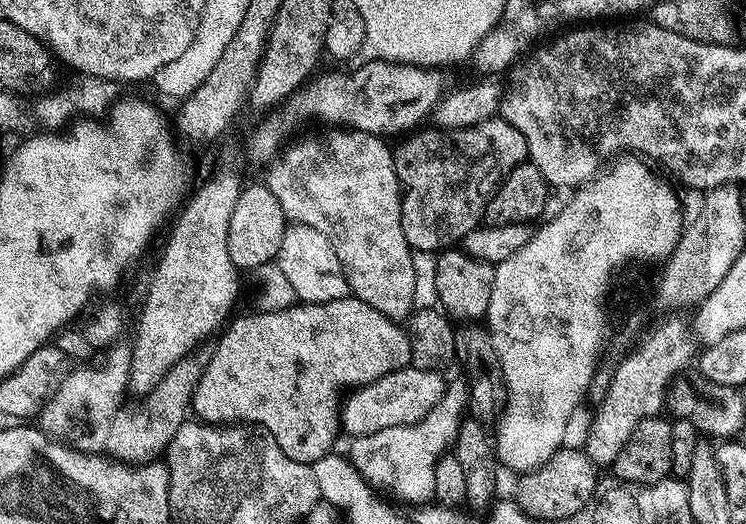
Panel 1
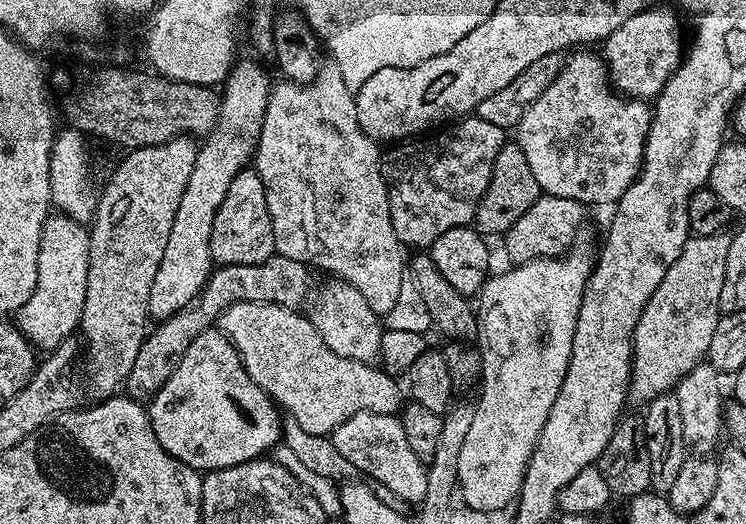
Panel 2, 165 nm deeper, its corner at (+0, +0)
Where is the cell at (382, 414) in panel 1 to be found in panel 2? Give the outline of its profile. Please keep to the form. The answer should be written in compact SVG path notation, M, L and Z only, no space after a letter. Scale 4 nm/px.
M241 300L238 304L231 304L220 314L218 328L240 352L244 368L254 383L272 397L289 417L296 419L301 430L308 434L328 436L335 428L342 426L344 420L359 412L390 416L401 411L400 388L396 385L395 375L371 364L354 362L350 358L334 354L334 350L326 346L315 323L299 316L300 314L299 311L277 304L257 304L255 300Z

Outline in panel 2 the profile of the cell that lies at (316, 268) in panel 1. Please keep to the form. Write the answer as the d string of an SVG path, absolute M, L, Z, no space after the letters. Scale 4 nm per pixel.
M332 278L320 292L320 317L315 317L314 323L326 346L334 350L334 354L371 365L375 365L381 359L382 328L376 325L377 314L374 310L370 310L366 298L362 298L362 294L353 284Z

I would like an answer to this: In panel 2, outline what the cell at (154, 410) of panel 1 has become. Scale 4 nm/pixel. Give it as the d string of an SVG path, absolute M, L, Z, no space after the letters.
M273 254L261 264L226 264L213 271L208 286L204 289L198 306L193 306L169 319L159 323L147 333L134 360L126 381L126 388L133 397L146 398L155 394L174 374L178 362L186 354L192 340L211 329L217 323L221 313L231 304L241 300L255 300L257 304L277 304L283 308L299 309L300 303L308 296L312 288L312 276L308 273L309 265L303 260L286 258Z

